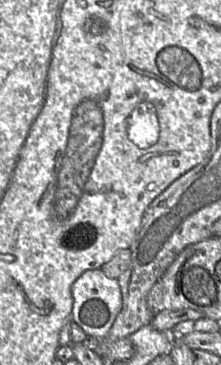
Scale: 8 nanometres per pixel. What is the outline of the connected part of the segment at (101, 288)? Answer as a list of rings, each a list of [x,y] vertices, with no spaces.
[[[101,269],[82,273],[72,284],[73,308],[71,320],[92,337],[105,338],[122,308],[122,295],[117,279],[108,278]]]

